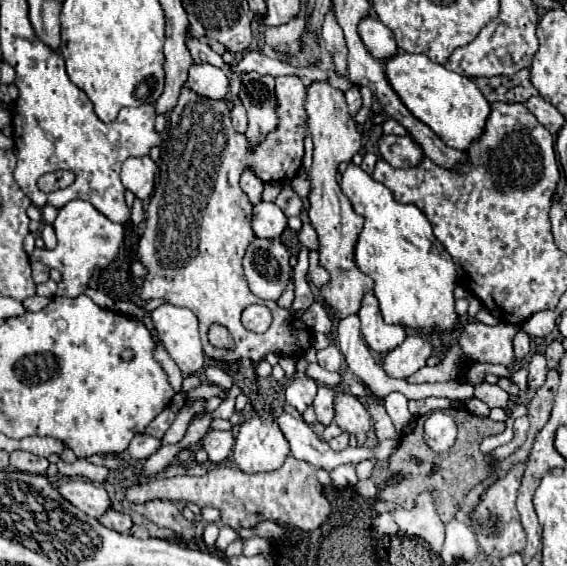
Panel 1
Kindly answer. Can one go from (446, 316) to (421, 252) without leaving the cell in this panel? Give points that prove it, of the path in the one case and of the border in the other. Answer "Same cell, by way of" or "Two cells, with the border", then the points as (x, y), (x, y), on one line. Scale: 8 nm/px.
Same cell, by way of (440, 284)

